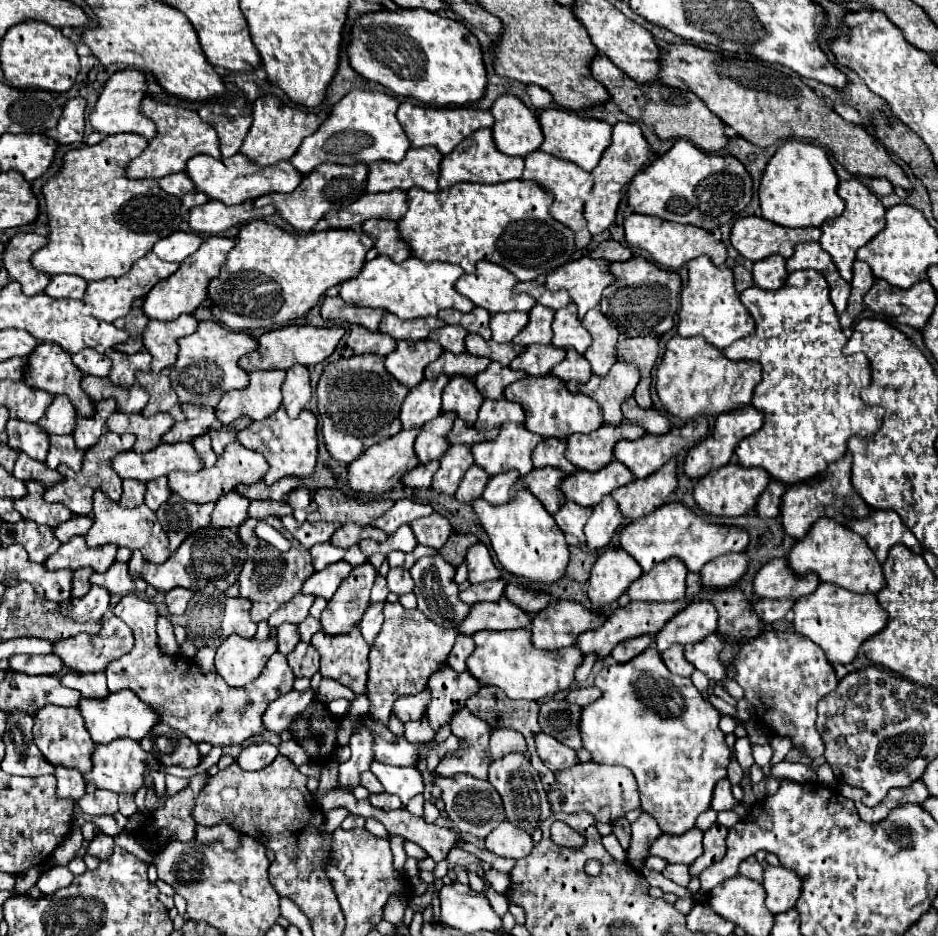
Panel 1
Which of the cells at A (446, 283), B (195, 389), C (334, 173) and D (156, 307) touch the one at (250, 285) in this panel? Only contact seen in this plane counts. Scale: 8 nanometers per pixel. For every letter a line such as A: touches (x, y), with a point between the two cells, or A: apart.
A: touches (354, 276)
B: touches (227, 327)
C: touches (304, 232)
D: touches (219, 271)

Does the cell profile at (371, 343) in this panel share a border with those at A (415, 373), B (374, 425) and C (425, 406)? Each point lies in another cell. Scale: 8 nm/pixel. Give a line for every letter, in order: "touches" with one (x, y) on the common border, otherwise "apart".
A: touches (392, 350)
B: touches (367, 353)
C: apart

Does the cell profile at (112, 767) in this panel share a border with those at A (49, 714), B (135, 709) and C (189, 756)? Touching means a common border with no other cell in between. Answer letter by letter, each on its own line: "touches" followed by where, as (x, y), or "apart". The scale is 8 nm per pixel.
A: touches (91, 760)
B: touches (117, 738)
C: touches (149, 752)

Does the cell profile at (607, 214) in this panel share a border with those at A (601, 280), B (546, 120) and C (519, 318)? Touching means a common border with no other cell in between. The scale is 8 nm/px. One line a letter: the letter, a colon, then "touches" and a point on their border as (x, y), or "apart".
A: apart
B: touches (605, 149)
C: apart

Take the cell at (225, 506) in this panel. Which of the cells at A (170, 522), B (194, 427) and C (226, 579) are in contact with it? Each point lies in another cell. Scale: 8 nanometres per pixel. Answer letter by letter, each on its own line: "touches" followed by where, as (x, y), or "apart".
A: touches (211, 513)
B: apart
C: touches (223, 527)

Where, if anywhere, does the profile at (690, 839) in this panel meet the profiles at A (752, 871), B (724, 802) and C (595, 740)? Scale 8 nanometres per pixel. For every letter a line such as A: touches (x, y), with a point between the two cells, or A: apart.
A: apart
B: apart
C: touches (678, 834)

